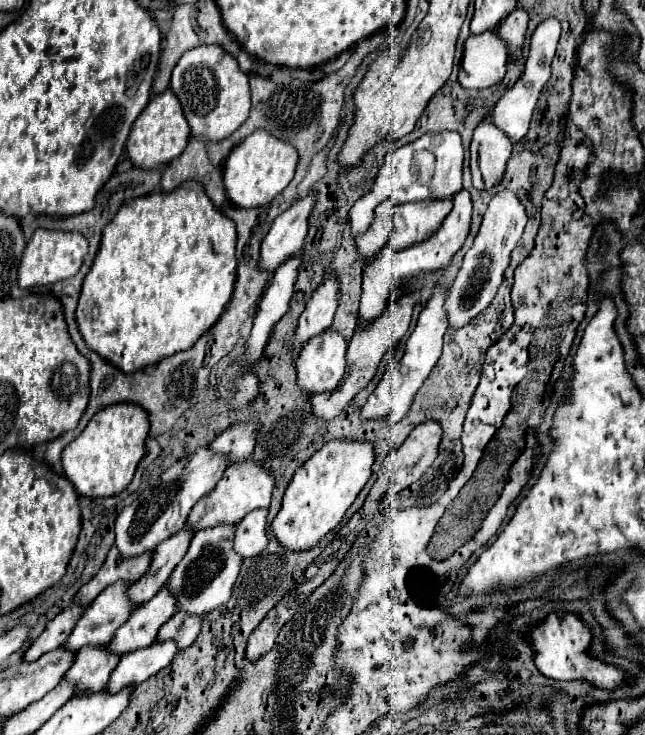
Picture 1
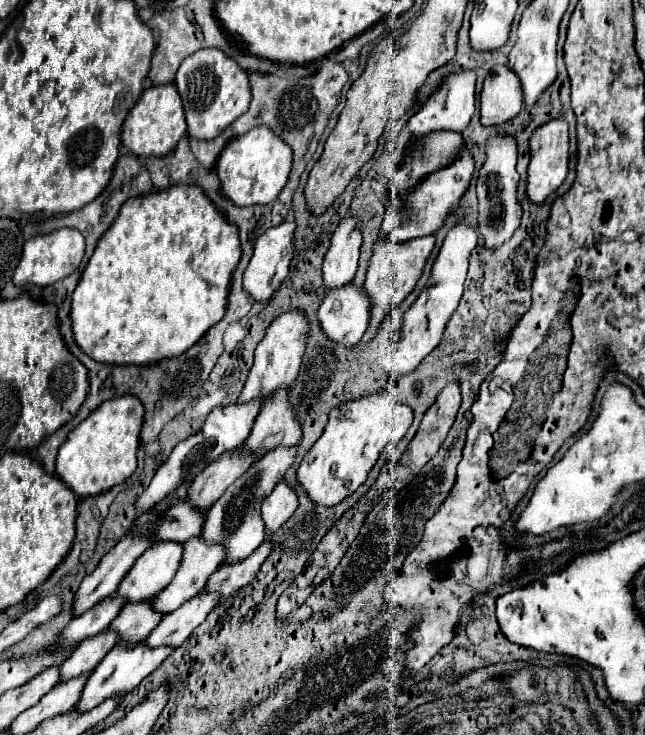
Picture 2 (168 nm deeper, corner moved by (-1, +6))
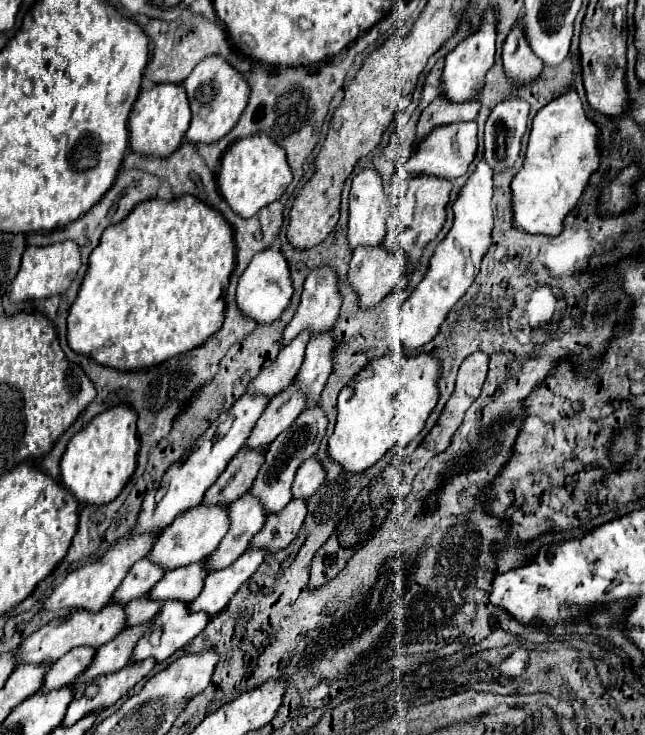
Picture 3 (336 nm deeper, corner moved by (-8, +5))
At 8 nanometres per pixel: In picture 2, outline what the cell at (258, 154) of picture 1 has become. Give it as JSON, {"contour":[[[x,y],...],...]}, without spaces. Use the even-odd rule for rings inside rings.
{"contour":[[[267,125],[253,127],[249,133],[229,141],[215,163],[215,173],[221,181],[221,193],[237,207],[271,203],[287,183],[291,161],[293,151],[285,141],[281,141]]]}

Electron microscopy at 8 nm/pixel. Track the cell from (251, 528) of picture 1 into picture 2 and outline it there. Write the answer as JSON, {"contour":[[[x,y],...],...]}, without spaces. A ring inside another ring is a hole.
{"contour":[[[281,481],[275,485],[275,489],[271,491],[271,495],[267,495],[267,499],[261,505],[261,515],[265,521],[267,531],[277,531],[297,509],[299,501],[297,501],[297,493],[295,489]]]}

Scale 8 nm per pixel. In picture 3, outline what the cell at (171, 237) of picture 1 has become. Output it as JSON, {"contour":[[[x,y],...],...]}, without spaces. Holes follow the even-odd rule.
{"contour":[[[190,194],[178,196],[174,200],[160,200],[160,198],[146,200],[140,206],[136,206],[128,214],[128,218],[124,218],[124,222],[118,222],[116,226],[108,226],[108,230],[104,230],[104,234],[100,238],[100,244],[90,254],[88,272],[82,280],[78,298],[68,312],[68,342],[70,342],[72,350],[88,354],[96,362],[110,366],[110,368],[116,368],[116,370],[140,370],[140,368],[156,366],[156,364],[160,364],[172,356],[178,356],[182,352],[188,352],[192,348],[204,344],[212,334],[216,334],[220,330],[220,326],[224,322],[224,310],[226,310],[226,302],[222,298],[226,294],[228,280],[230,280],[234,266],[236,266],[234,234],[232,234],[232,228],[228,226],[228,222],[224,220],[224,216],[216,208],[208,206],[206,202],[202,202]]]}

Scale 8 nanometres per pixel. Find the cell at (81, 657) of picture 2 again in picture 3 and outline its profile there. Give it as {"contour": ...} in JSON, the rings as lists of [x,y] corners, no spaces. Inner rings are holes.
{"contour":[[[138,598],[136,602],[130,602],[130,606],[124,608],[124,612],[126,612],[124,628],[134,628],[144,622],[150,622],[152,616],[156,614],[156,610],[158,610],[156,602],[148,602],[148,598]]]}

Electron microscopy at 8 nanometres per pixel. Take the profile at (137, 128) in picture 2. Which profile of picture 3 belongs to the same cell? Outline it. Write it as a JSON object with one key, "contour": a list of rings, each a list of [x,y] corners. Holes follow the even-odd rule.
{"contour":[[[156,84],[152,90],[140,92],[140,96],[134,104],[134,110],[128,118],[130,148],[144,156],[164,158],[182,144],[188,128],[190,128],[190,108],[188,108],[188,98],[186,98],[184,86]]]}

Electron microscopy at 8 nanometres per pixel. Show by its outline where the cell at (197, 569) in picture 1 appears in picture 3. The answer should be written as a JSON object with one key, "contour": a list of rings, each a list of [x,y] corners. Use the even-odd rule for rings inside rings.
{"contour":[[[316,406],[316,410],[308,410],[308,414],[300,414],[296,418],[296,422],[292,422],[292,426],[288,430],[284,430],[284,434],[280,434],[280,438],[276,438],[276,442],[272,442],[272,446],[268,446],[266,454],[264,454],[264,462],[250,486],[250,494],[262,504],[264,514],[272,516],[272,514],[280,514],[280,510],[284,510],[284,506],[290,502],[290,486],[292,486],[292,478],[298,470],[298,466],[312,458],[314,452],[318,450],[324,432],[326,432],[326,418],[324,412],[320,410],[320,406]]]}

